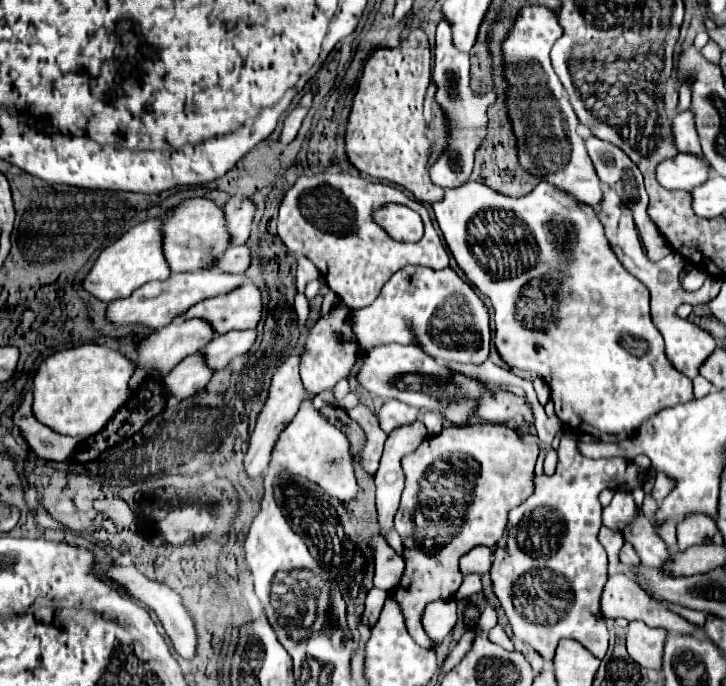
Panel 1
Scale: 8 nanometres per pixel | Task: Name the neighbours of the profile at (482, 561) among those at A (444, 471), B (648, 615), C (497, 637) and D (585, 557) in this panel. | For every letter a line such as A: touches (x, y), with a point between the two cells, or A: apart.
A: touches (466, 553)
B: apart
C: apart
D: touches (491, 561)

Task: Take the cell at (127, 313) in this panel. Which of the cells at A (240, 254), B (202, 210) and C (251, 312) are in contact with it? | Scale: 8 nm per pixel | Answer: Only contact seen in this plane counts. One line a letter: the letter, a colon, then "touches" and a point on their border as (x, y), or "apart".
A: touches (228, 272)
B: touches (191, 271)
C: touches (211, 297)

